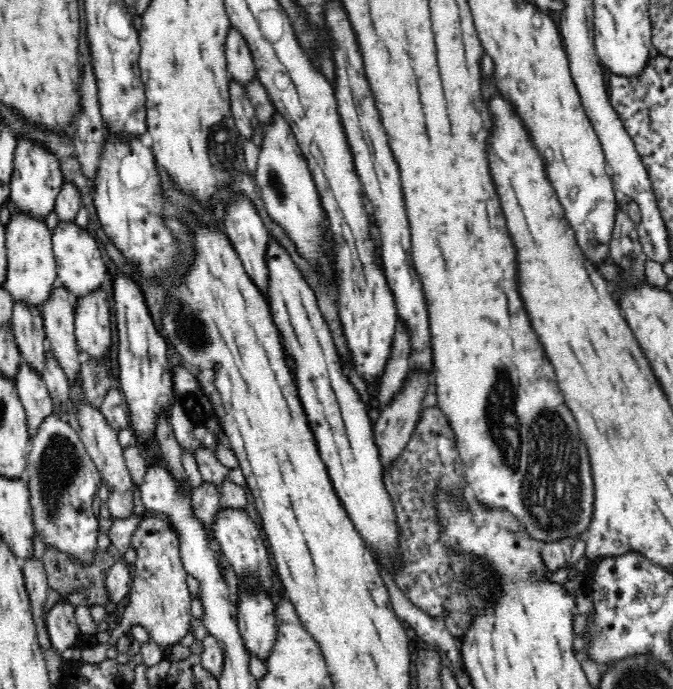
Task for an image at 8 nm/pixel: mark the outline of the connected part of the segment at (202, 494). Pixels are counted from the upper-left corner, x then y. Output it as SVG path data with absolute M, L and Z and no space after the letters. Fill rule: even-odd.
M205 482L200 488L194 489L189 494L189 505L191 506L191 516L202 525L206 533L208 543L210 543L210 551L216 557L219 566L223 567L225 560L222 548L214 535L214 522L223 508L219 498L220 495L216 491L216 487Z

